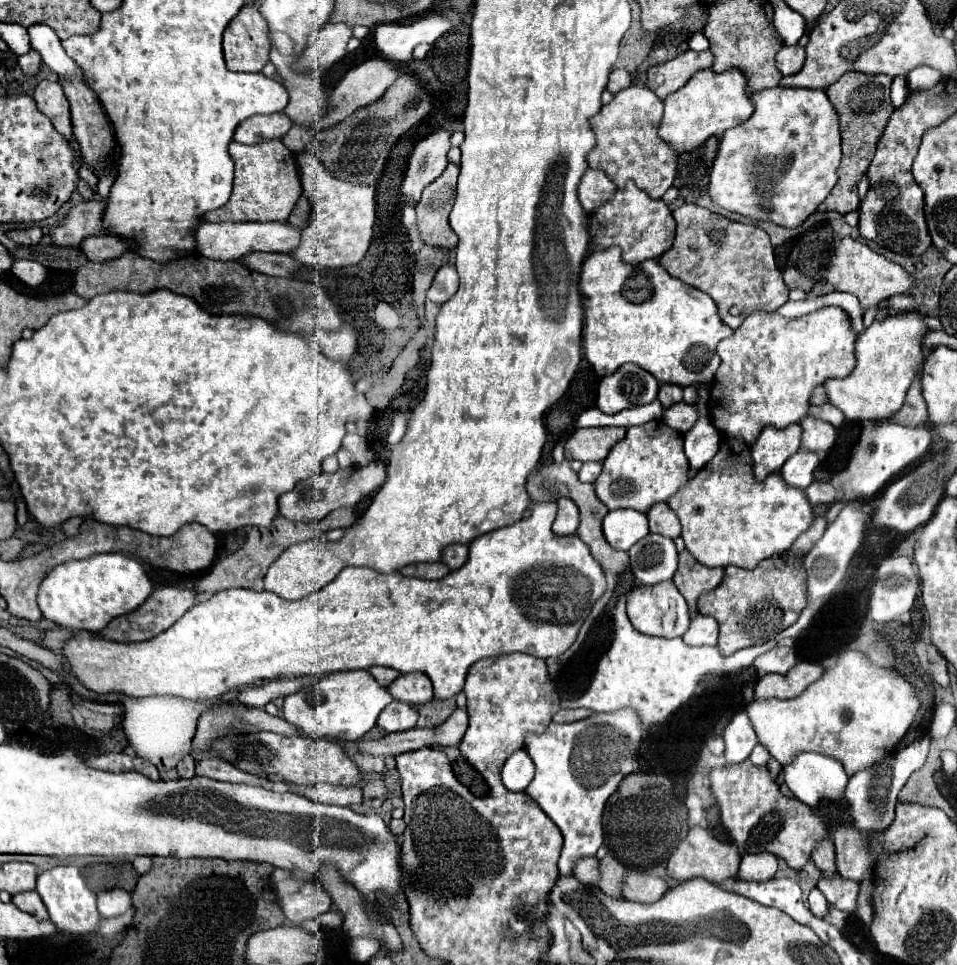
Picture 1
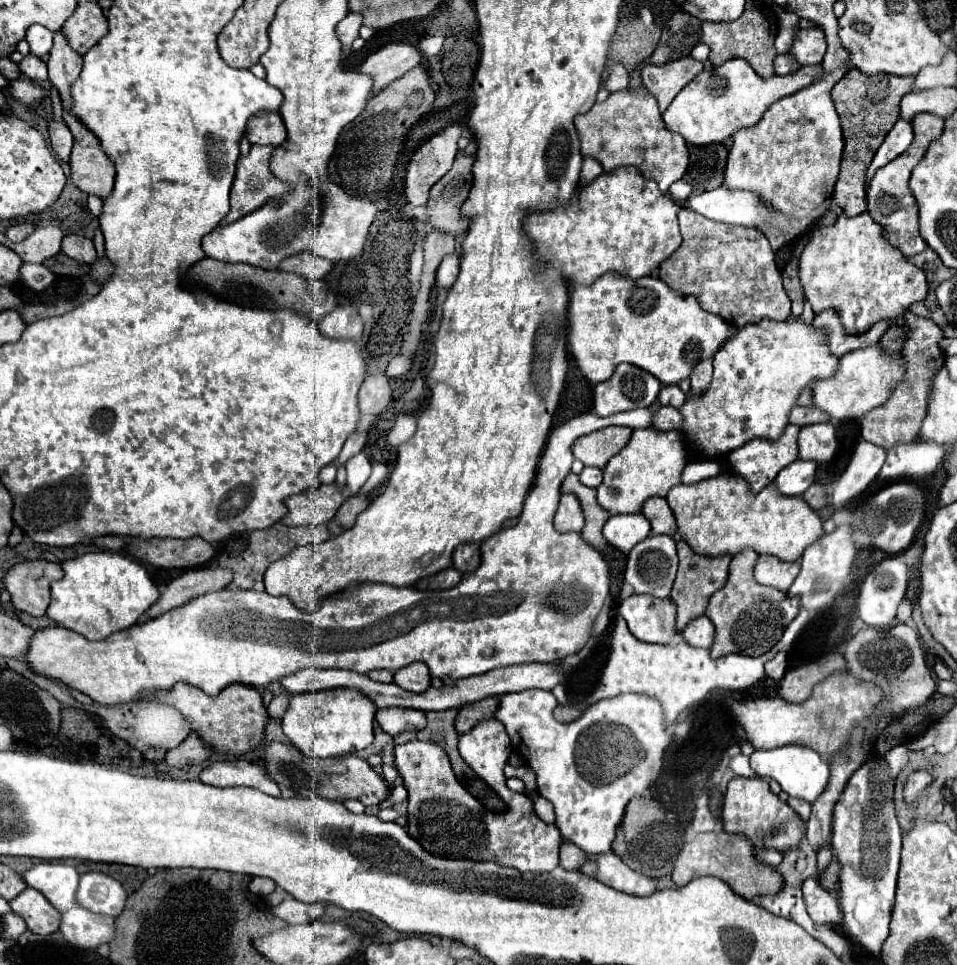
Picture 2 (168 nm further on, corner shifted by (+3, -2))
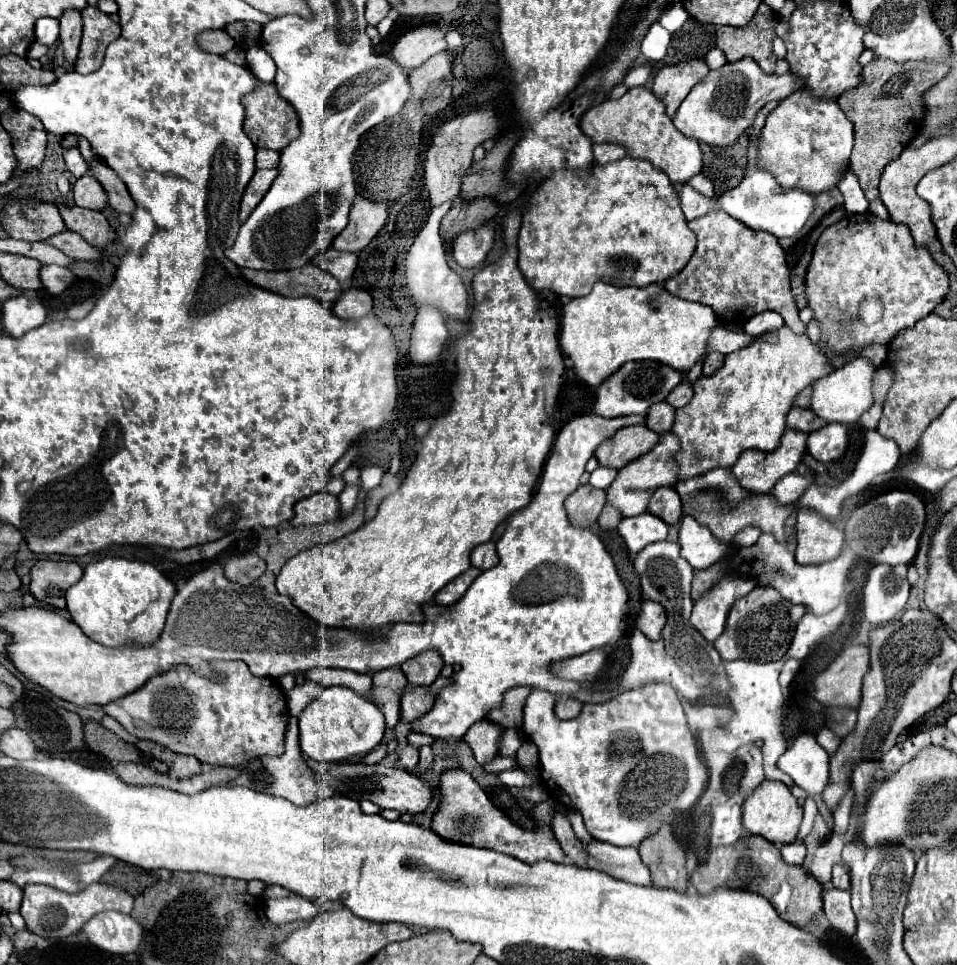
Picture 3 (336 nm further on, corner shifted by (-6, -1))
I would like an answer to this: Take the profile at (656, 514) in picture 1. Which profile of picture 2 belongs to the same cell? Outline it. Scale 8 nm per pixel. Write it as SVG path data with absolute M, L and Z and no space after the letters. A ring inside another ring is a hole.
M653 496L643 504L643 516L651 522L653 534L673 534L677 530L675 516L665 498Z

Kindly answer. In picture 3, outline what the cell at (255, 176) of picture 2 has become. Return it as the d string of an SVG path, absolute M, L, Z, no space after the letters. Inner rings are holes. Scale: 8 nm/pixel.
M258 169L248 183L242 203L240 203L240 221L246 221L248 215L254 211L254 207L262 201L262 197L268 193L272 181L278 177L278 169Z

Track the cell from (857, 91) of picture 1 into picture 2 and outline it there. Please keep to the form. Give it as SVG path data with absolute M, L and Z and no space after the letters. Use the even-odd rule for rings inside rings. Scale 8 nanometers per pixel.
M851 68L849 74L845 74L831 92L835 110L841 118L841 128L843 128L843 138L845 138L841 174L833 192L833 202L837 202L845 210L847 216L857 216L867 210L865 172L877 148L883 144L887 132L899 120L899 102L907 92L913 90L913 82L915 82L915 76L907 76L907 78L899 78L891 74L867 76L859 72L857 68Z

